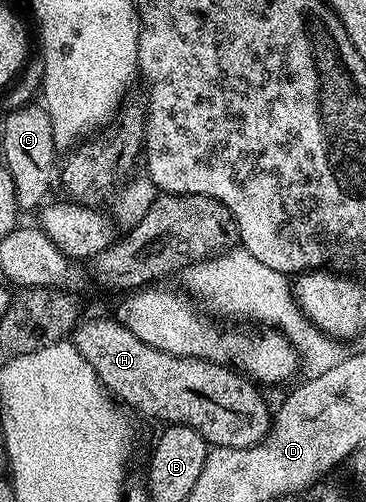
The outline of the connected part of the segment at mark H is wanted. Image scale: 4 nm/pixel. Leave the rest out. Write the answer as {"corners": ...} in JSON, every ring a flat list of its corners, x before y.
{"corners":[[99,317,97,319,84,320,80,322,72,334,71,340,80,354,83,355,87,363,90,363,93,370,95,370,97,377,100,379,102,385,106,390,116,399,120,401,122,406,134,409,137,413,142,413,145,417,154,417,155,420,161,421,165,425,186,425,195,431,199,431,199,435,203,435,203,439,208,441,213,447,235,447,242,449,243,447,251,447,258,445,260,441,265,440,269,436,269,427,271,424,271,408,265,402,265,397,260,388,254,382,250,381,244,373,238,373,236,369,228,365,220,365,214,361,204,361,198,357,176,357,167,351,159,351,155,347,151,347,147,343,143,343,143,339,139,339,136,335,131,335,131,331,127,331,122,324,116,321,116,318]]}

